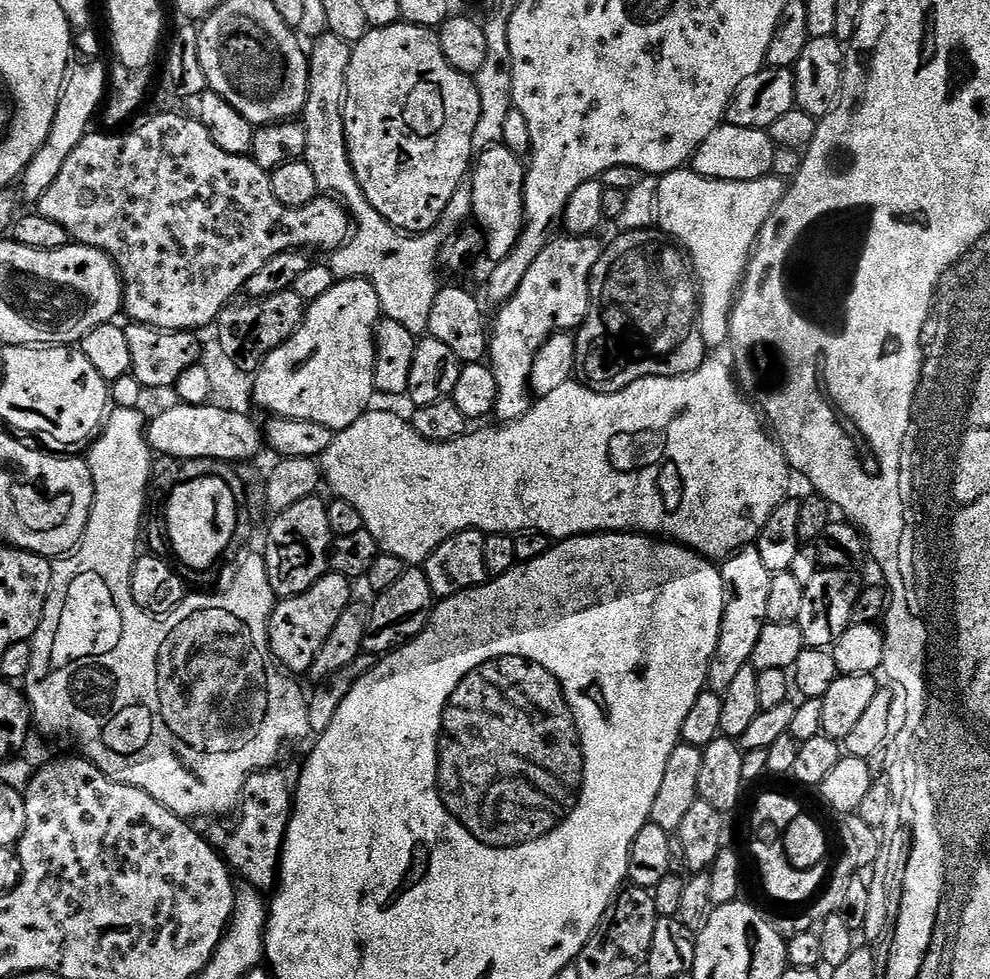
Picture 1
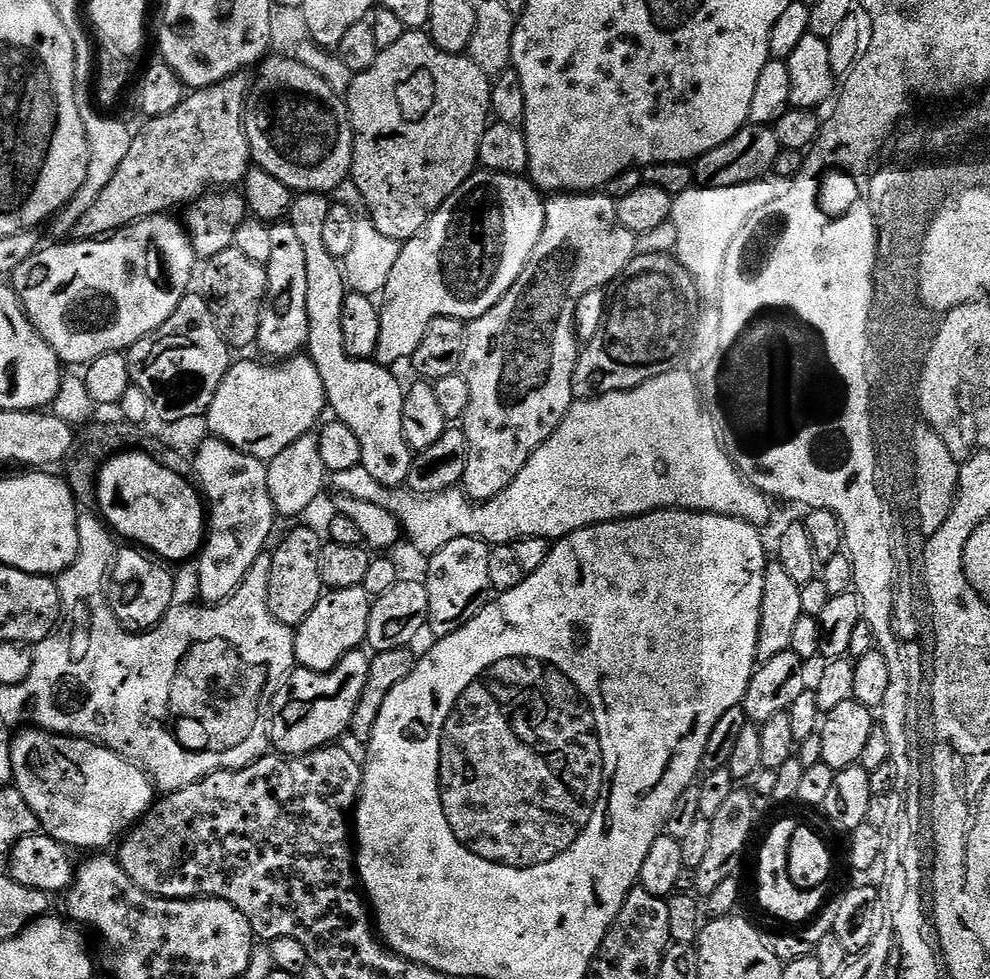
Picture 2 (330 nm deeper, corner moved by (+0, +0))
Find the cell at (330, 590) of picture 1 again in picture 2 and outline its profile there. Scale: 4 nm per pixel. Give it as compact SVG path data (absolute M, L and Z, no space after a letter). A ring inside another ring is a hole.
M334 588L325 591L300 624L295 625L292 654L301 668L315 672L330 670L348 652L355 652L365 643L370 598L364 588Z

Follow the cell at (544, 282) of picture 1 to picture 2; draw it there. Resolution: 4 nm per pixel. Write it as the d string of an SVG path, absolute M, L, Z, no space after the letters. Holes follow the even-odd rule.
M556 194L544 205L544 229L518 278L504 292L496 305L490 310L486 310L475 320L467 321L464 329L464 341L460 350L460 363L458 365L459 375L463 376L466 382L466 390L469 391L468 405L462 417L462 431L464 434L464 444L468 448L468 457L464 467L464 479L462 481L462 491L469 500L473 502L483 502L492 500L510 483L522 470L522 466L528 461L532 451L540 444L545 444L554 433L556 428L564 421L564 415L574 403L572 395L572 375L576 369L576 359L580 357L582 348L578 343L578 337L574 331L574 317L576 314L576 304L593 290L603 289L604 283L615 281L616 277L623 272L624 267L629 264L632 257L636 255L634 250L637 233L626 230L622 222L618 222L616 213L616 200L613 197L600 196L604 194Z

